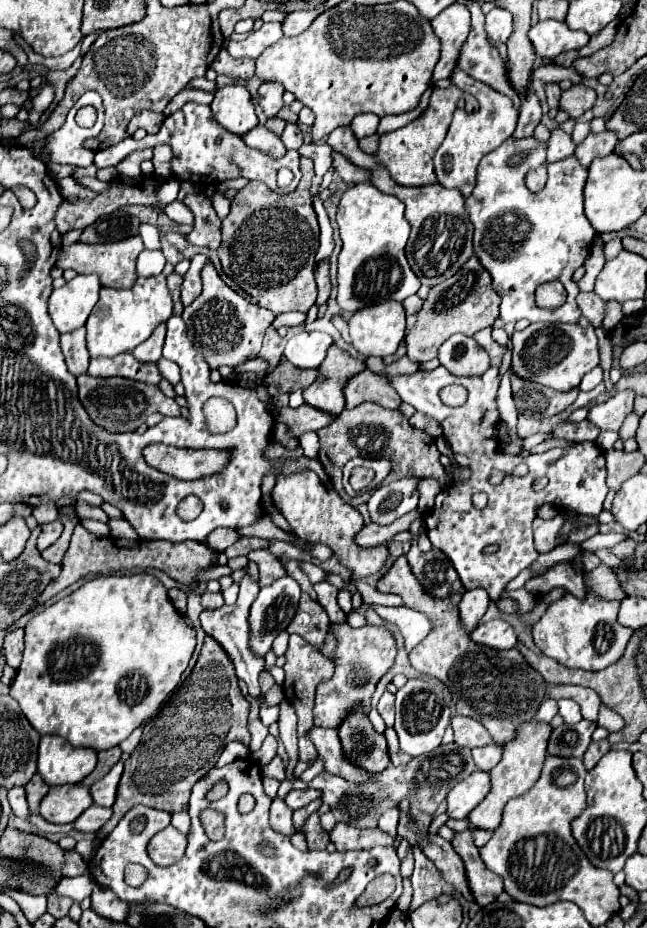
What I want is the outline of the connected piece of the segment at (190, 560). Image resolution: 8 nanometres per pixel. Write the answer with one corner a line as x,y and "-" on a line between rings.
76,525
70,547
62,561
62,573
58,579
54,579
44,593
40,595
38,603
46,603
50,597
60,593
62,589
70,587
72,583
80,581
88,573
100,573
110,569
132,569
132,567
158,567
166,575
170,575
180,585
192,585
198,583
198,571
208,567
212,557
216,555
214,549
210,549
204,543
198,541
184,541
184,543
172,543
172,541
128,541
128,539
112,539
112,537
96,537
90,531
86,531
82,525

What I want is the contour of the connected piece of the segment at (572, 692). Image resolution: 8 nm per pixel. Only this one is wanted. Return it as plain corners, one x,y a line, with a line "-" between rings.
546,683
546,691
552,699
562,699
562,697
570,697
574,699
580,707
582,707
582,717
588,721
598,719
598,709
600,709
600,697
592,691
592,689
584,689
584,687
574,687
574,685
564,685
564,687
556,687

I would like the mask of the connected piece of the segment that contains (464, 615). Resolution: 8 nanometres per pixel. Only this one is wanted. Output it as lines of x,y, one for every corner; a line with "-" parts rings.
472,589
464,593
460,601
460,621
468,627
468,631
476,629
478,621
488,609
488,603
490,603
490,597
488,597
488,591
484,589

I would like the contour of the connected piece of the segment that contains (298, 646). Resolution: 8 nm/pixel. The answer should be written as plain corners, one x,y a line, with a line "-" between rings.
290,635
290,643
288,643
288,649
286,649
284,671
286,671
286,679
284,679
284,685
282,685
284,687
284,695
294,705
296,715
298,715
298,761
316,761
318,759
318,751
316,751
314,743
308,737
308,731
314,727
314,723
312,723
314,691
316,691
316,685
320,681
332,677
334,663
328,657
324,657
316,647
306,643
302,637

